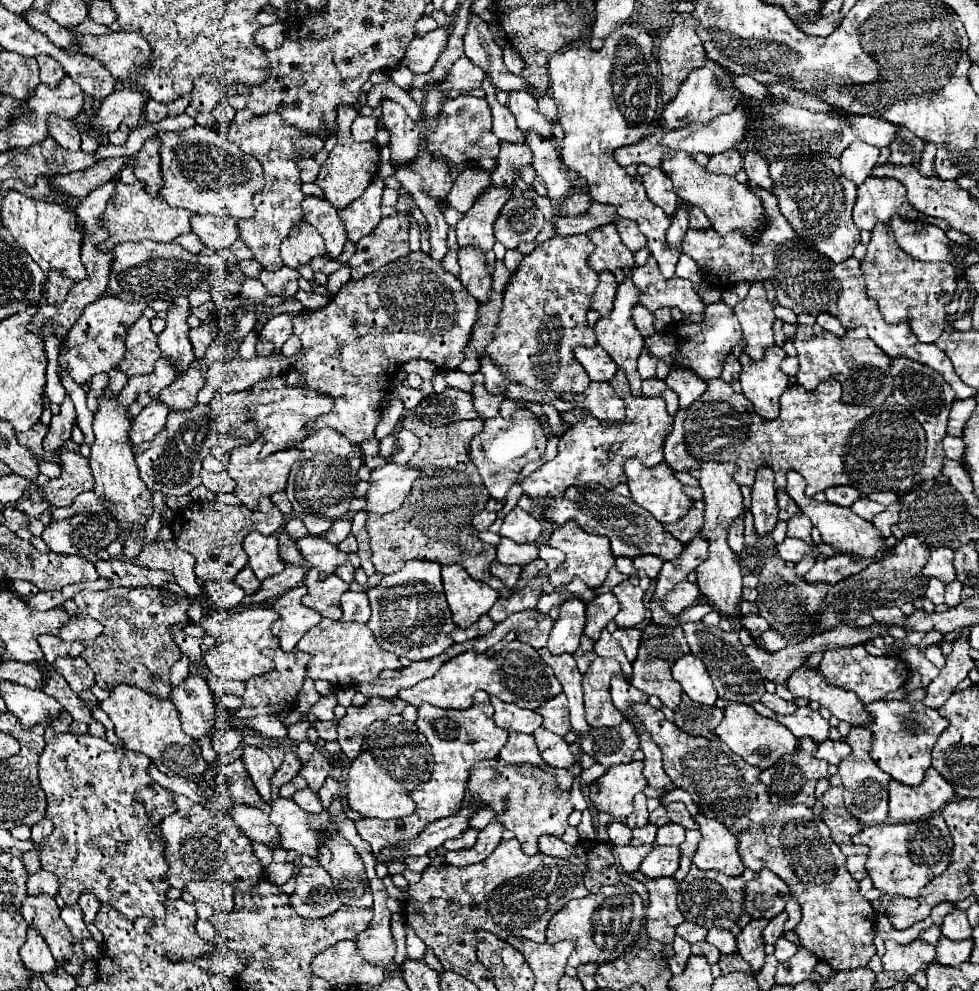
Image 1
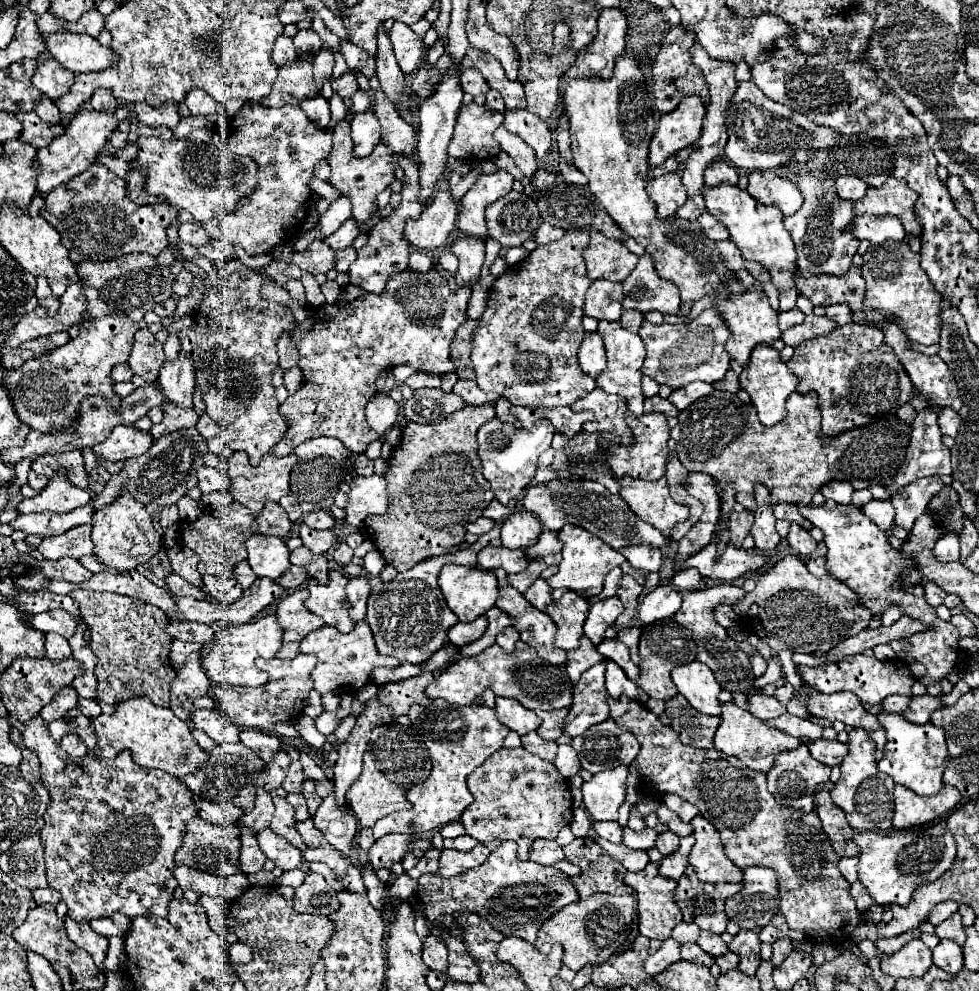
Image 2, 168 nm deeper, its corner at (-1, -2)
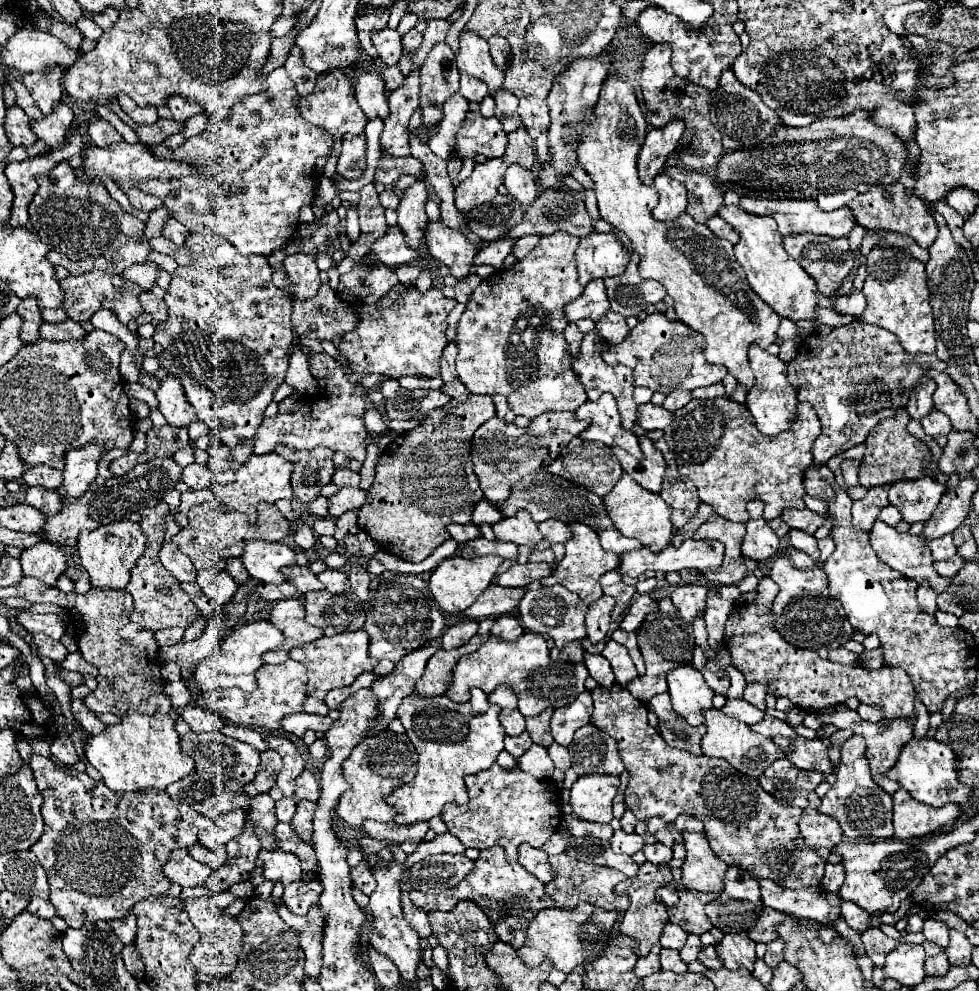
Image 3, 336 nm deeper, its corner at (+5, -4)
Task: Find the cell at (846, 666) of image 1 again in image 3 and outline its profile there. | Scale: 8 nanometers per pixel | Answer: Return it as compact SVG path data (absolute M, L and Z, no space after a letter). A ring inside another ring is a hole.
M770 576L760 578L758 598L748 606L734 606L726 620L726 646L734 658L734 666L746 676L746 682L762 682L776 698L786 696L794 706L806 712L818 712L826 706L840 704L850 696L856 696L862 704L880 704L886 718L910 716L914 718L914 688L908 674L902 668L882 666L878 670L864 668L860 664L836 664L820 658L816 652L790 646L772 628L770 606L778 592L778 584Z

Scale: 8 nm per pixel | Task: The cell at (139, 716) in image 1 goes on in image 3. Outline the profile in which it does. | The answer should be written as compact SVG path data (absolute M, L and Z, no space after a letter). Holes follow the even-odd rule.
M128 710L118 724L106 726L100 734L90 736L86 758L102 774L104 784L114 792L138 792L144 788L164 790L194 770L194 760L188 754L182 754L174 720L168 714L148 716L134 710Z

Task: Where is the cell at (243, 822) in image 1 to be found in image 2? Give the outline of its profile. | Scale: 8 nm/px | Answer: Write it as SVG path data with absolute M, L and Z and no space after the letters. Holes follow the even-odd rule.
M266 828L258 834L258 844L260 844L260 850L284 872L294 870L302 864L302 852L298 848L290 846L282 836L274 834L270 828Z

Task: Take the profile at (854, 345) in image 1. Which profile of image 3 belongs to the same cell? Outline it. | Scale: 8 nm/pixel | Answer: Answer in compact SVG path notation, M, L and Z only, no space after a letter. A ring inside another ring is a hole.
M860 320L840 328L832 328L832 332L826 336L818 332L808 336L798 346L798 356L788 362L788 382L796 388L796 398L810 402L822 422L822 434L816 438L812 446L814 464L826 464L832 456L842 454L844 450L856 444L862 444L868 432L882 418L892 418L898 412L898 408L906 406L916 382L922 378L924 368L944 370L944 364L936 360L936 354L908 354L892 332L878 326L868 326Z

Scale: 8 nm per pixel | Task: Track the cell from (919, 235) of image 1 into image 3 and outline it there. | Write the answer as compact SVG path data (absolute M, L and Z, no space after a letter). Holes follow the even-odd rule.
M742 196L740 198L740 208L746 212L754 214L770 214L778 222L778 230L782 236L788 234L800 234L800 232L812 232L812 234L824 234L832 238L848 238L852 228L858 224L854 218L854 212L844 206L834 212L822 212L816 204L816 198L804 198L804 200L768 200L768 198L752 198L752 196Z

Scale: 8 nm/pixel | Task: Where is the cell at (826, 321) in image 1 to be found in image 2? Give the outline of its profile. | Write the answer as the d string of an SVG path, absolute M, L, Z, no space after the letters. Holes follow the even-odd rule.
M836 304L836 306L826 308L826 316L832 318L838 326L844 326L844 324L850 322L852 312L850 312L850 306L846 306L846 304Z

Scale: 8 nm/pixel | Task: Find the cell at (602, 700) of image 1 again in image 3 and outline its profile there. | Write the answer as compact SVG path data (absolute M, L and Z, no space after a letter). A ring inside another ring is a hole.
M584 690L572 704L554 710L550 722L554 740L562 746L568 746L574 738L574 732L590 722L590 716L592 716L592 696L590 690Z

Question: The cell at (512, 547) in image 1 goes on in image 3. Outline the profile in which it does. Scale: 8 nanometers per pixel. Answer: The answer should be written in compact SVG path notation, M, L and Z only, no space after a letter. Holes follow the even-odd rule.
M548 520L548 522L540 522L538 524L540 534L544 536L544 540L552 546L552 544L566 544L570 532L568 532L568 524L564 522L556 522L556 520Z

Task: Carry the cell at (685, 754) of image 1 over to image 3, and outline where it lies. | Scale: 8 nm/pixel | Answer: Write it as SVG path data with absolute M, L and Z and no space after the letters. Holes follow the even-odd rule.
M614 684L608 690L604 688L594 688L592 690L592 698L594 698L594 714L592 714L592 724L600 726L606 734L610 734L614 740L618 740L618 748L620 748L620 756L624 760L624 766L630 774L628 780L628 788L626 788L626 808L630 808L638 820L650 820L652 816L660 816L666 822L674 822L674 818L678 814L690 814L696 816L698 820L704 822L704 832L708 836L710 848L712 852L724 860L728 866L736 866L736 868L744 868L750 874L754 874L756 878L770 878L776 884L780 884L782 888L792 888L792 890L800 890L800 888L816 888L822 882L824 876L824 866L826 860L814 850L808 848L806 842L802 840L800 832L798 832L798 820L802 818L800 808L784 808L780 806L768 792L764 792L758 784L756 778L750 778L742 772L738 772L736 768L732 768L726 760L722 758L710 758L710 756L694 756L690 752L672 748L670 744L664 742L664 738L656 732L656 728L652 728L648 724L648 706L640 700L636 700L626 688L622 688L620 684ZM774 848L786 848L790 852L790 858L784 860L788 864L788 876L780 878L780 872L768 864L768 850Z

